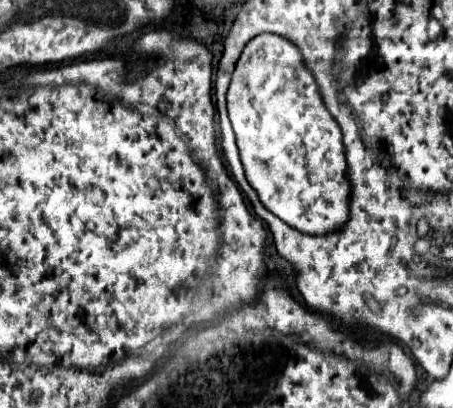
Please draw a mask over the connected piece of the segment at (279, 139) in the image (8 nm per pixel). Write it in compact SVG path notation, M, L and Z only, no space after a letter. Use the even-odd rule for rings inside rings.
M260 34L242 50L228 88L228 116L242 152L242 164L250 186L258 192L264 206L288 226L324 236L338 232L350 218L350 178L346 174L346 152L342 130L326 110L318 84L306 68L304 56L294 42L278 34Z

